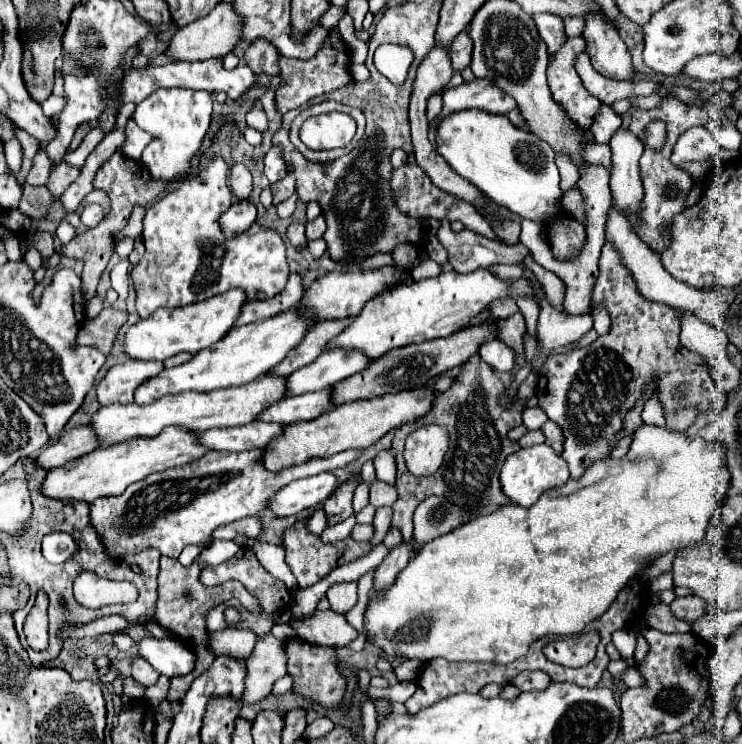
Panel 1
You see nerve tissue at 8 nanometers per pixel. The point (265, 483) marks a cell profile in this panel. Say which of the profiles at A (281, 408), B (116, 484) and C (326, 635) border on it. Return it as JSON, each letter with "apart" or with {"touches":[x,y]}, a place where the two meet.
{"A":"apart","B":{"touches":[147,476]},"C":"apart"}

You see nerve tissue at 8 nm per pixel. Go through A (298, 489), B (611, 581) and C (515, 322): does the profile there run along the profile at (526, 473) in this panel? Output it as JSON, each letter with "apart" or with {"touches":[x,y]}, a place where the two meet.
{"A":"apart","B":{"touches":[539,496]},"C":"apart"}

